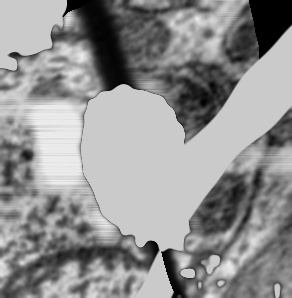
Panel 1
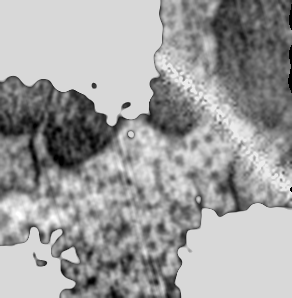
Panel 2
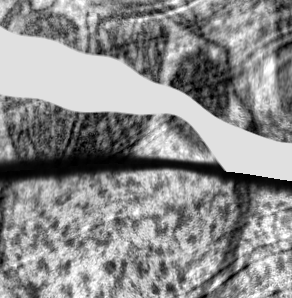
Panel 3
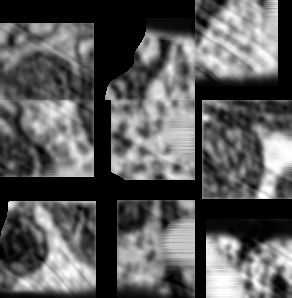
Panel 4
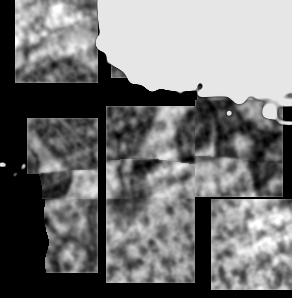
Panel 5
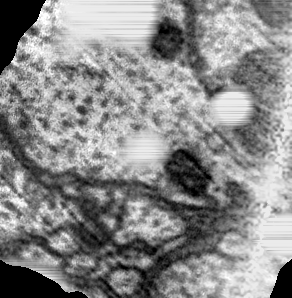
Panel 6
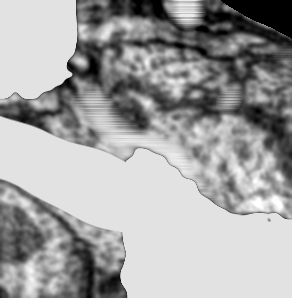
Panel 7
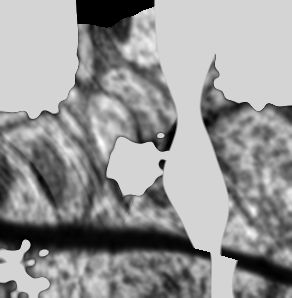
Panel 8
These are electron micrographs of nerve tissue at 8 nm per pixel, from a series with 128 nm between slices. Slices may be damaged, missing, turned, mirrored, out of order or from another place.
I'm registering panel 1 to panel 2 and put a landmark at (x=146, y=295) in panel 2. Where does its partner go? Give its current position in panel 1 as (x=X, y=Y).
(x=42, y=220)

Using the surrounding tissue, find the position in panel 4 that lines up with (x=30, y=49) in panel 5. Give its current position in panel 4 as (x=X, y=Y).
(x=17, y=44)

